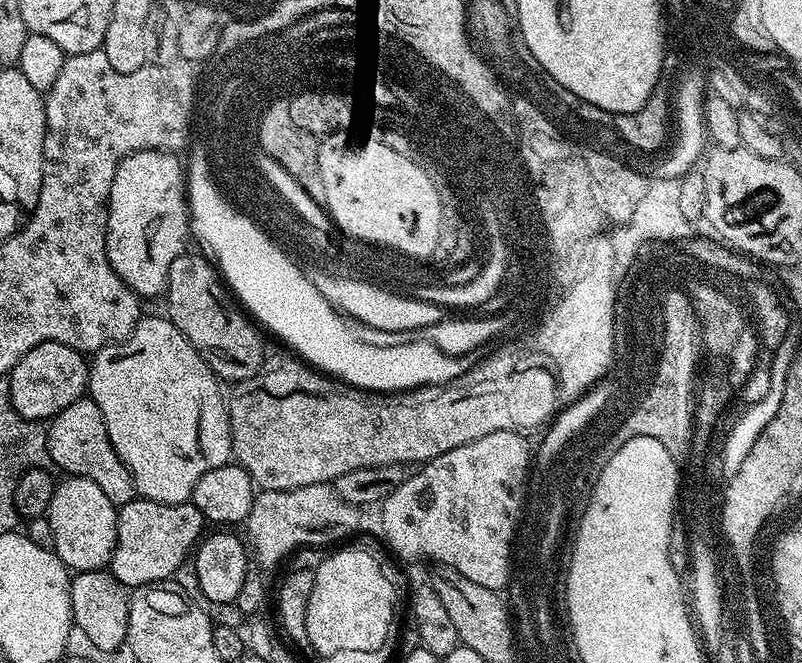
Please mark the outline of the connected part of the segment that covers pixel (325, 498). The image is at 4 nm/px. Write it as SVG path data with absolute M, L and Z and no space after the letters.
M332 484L302 486L285 492L257 491L252 498L250 514L246 521L248 536L246 544L261 569L272 566L268 560L275 560L278 566L285 563L288 552L303 544L328 544L348 536L360 524L361 509L342 502Z

